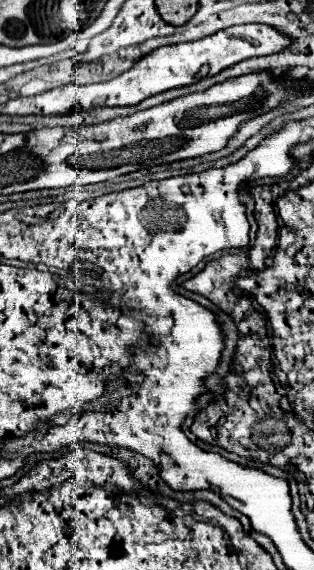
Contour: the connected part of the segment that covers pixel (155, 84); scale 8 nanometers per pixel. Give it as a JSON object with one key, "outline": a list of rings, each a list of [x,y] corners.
{"outline":[[[242,24],[242,26],[230,26],[224,30],[218,30],[212,36],[206,36],[202,40],[194,42],[184,42],[184,44],[172,44],[172,46],[162,46],[148,56],[140,58],[130,70],[122,72],[114,80],[108,82],[96,82],[96,84],[86,84],[86,86],[60,86],[42,94],[32,96],[32,114],[64,114],[72,112],[74,108],[88,110],[94,100],[102,100],[106,106],[132,106],[142,102],[144,98],[150,98],[154,94],[160,94],[170,88],[178,86],[188,86],[194,84],[196,80],[202,80],[206,76],[214,76],[220,70],[234,66],[236,62],[242,62],[246,58],[254,56],[266,56],[280,52],[292,44],[292,38],[282,34],[278,28],[268,26],[268,24]]]}

